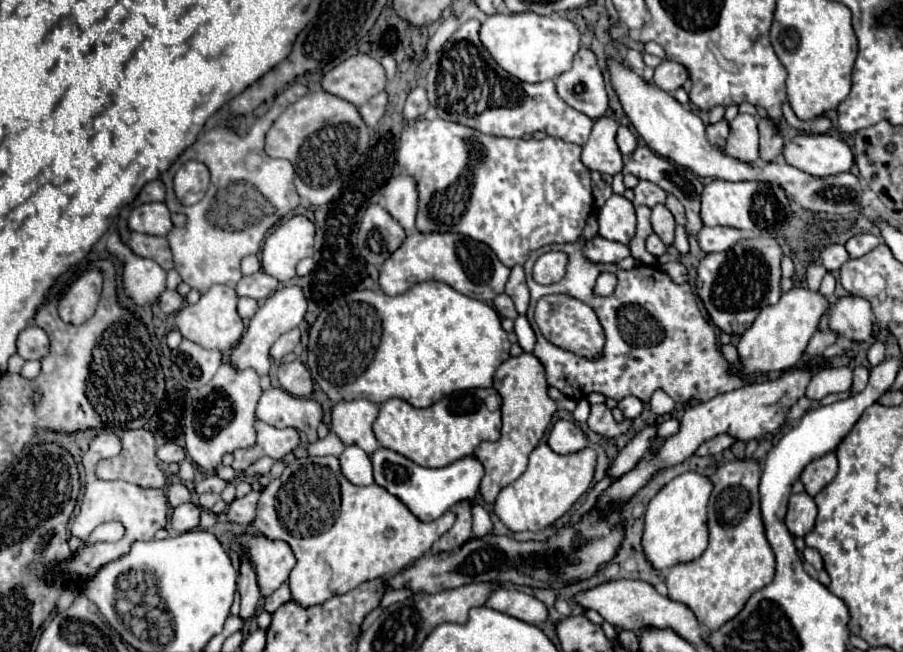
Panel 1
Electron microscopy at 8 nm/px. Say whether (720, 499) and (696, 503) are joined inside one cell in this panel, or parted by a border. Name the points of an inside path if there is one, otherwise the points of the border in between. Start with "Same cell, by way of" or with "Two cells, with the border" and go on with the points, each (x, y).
Two cells, with the border (699, 558), (705, 552), (709, 539), (707, 506), (713, 491), (713, 484), (711, 484), (709, 477)

